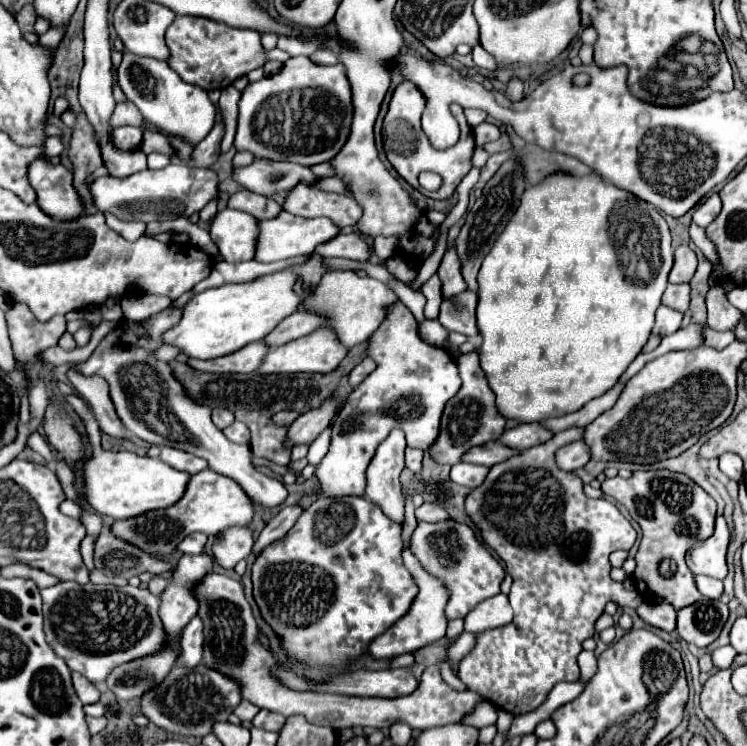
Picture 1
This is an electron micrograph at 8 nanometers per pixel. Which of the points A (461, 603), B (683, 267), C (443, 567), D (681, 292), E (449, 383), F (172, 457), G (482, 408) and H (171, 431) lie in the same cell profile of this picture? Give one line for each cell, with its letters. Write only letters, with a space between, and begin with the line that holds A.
A C
B
D
E
F
G
H

